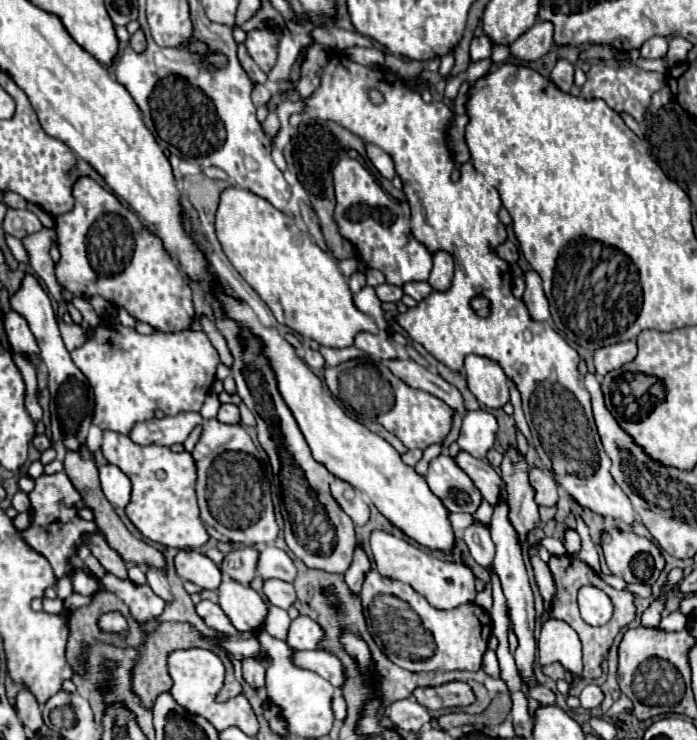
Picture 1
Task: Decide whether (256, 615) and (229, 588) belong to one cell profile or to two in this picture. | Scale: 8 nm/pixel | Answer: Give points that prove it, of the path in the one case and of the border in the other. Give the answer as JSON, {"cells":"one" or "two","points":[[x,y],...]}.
{"cells":"one","points":[[245,598]]}

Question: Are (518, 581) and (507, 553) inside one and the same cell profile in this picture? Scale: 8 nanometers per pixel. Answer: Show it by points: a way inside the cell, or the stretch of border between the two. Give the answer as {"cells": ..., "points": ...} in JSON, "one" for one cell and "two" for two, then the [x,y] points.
{"cells":"one","points":[[511,566]]}

